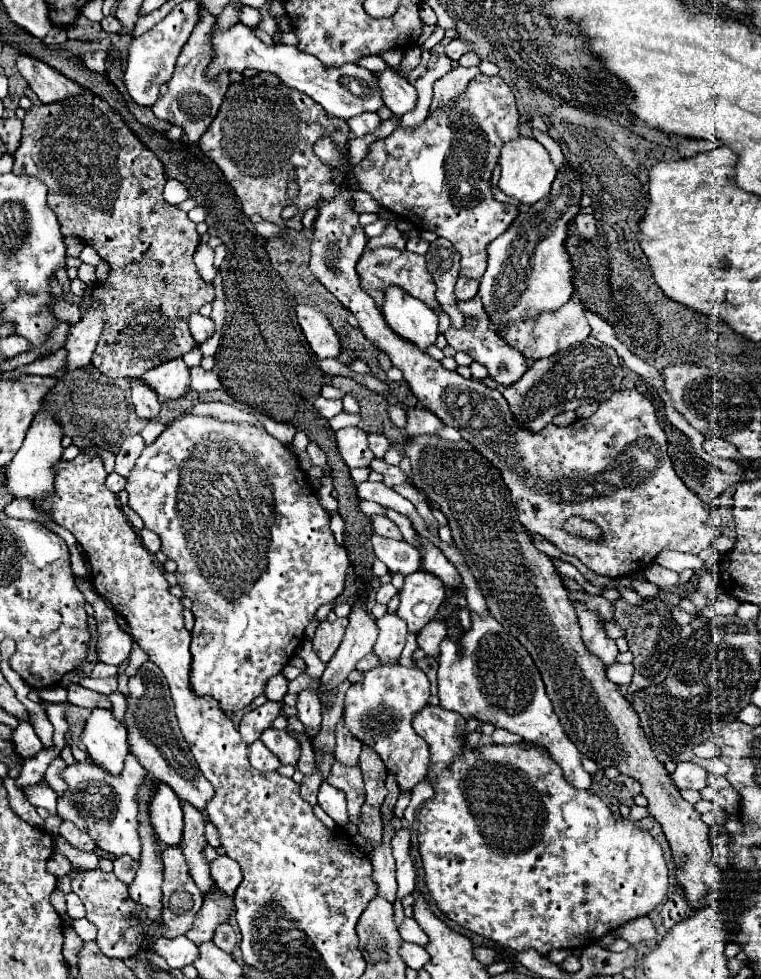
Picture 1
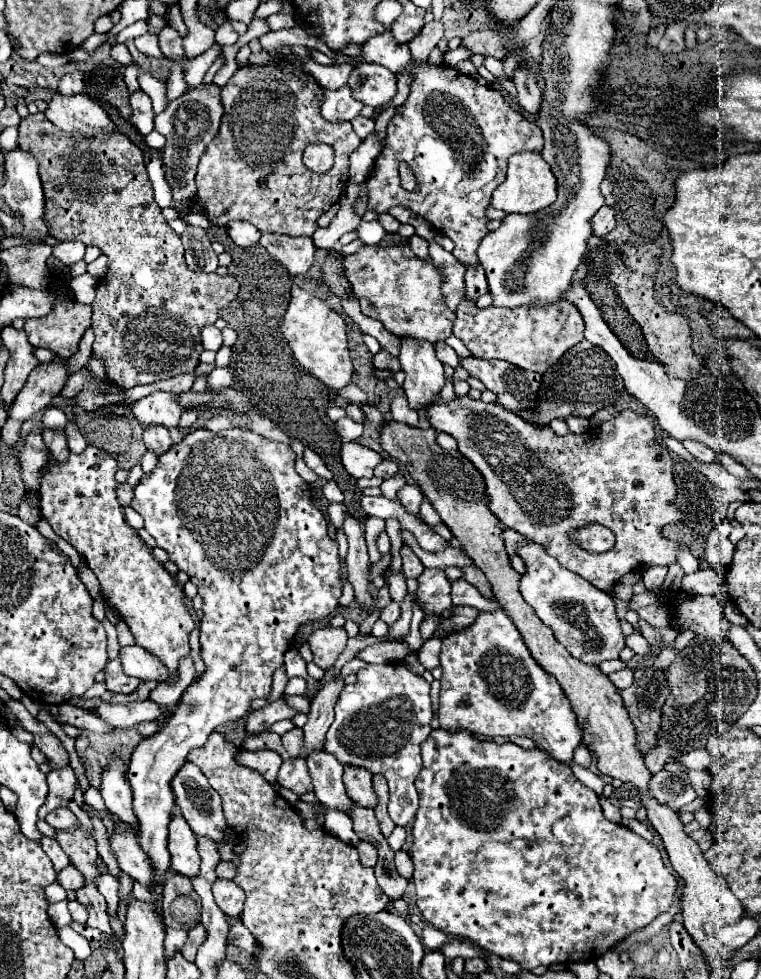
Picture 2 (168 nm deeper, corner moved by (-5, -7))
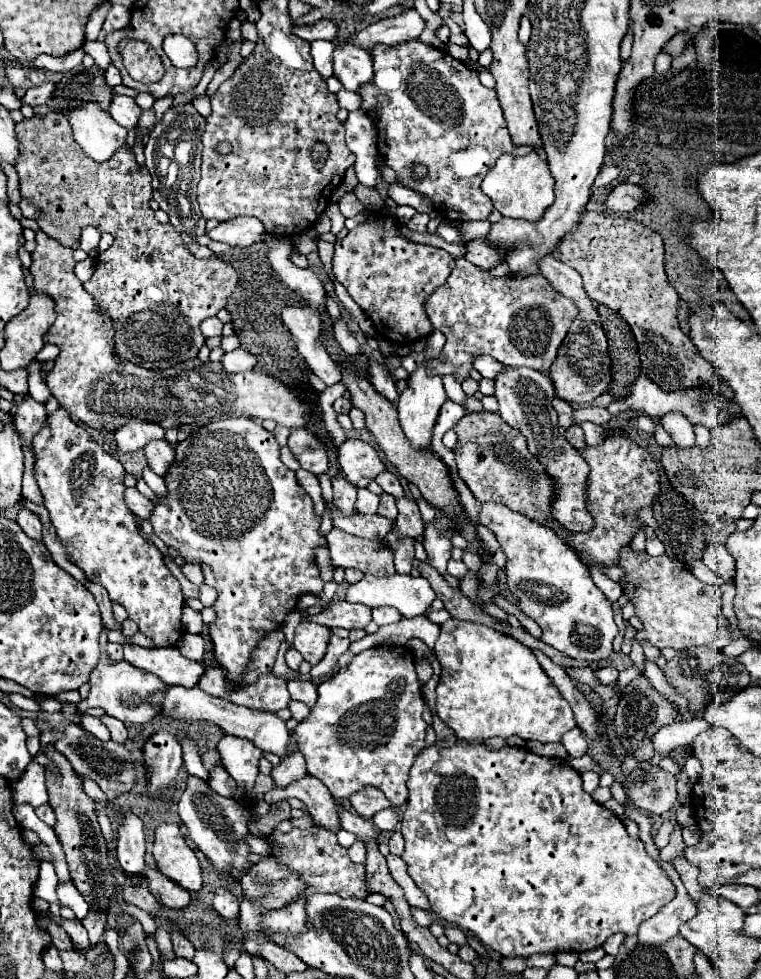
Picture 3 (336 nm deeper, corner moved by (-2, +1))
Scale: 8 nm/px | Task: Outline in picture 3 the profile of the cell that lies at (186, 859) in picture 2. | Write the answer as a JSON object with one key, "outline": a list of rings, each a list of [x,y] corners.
{"outline":[[[159,824],[155,830],[153,858],[157,868],[191,894],[201,890],[201,866],[195,852],[185,844],[177,824]]]}

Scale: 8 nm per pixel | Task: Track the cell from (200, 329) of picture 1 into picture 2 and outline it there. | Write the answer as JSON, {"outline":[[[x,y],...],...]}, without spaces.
{"outline":[[[204,326],[202,328],[202,346],[204,346],[204,350],[218,352],[222,346],[222,332],[216,326]]]}

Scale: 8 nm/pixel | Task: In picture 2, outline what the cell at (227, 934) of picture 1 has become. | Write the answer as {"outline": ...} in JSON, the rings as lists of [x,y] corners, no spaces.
{"outline":[[[236,922],[230,926],[230,932],[228,932],[228,938],[226,938],[226,944],[230,946],[238,946],[242,950],[246,950],[248,954],[254,954],[256,952],[256,940],[250,936],[250,930],[242,924],[242,922]]]}

